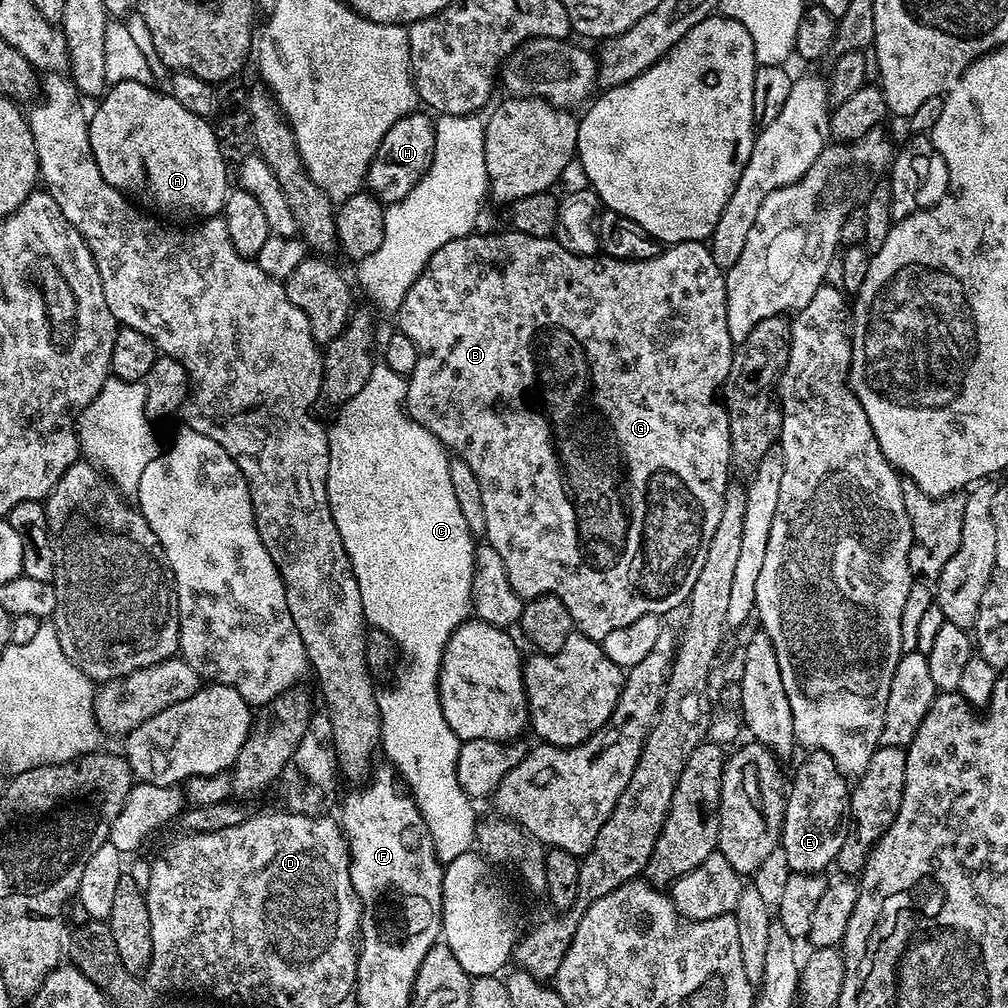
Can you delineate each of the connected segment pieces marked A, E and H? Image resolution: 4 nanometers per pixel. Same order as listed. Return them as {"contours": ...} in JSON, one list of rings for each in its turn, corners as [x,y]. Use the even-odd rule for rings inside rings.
{"contours":[[[[118,82],[103,93],[96,113],[91,113],[88,122],[90,146],[98,162],[98,170],[102,170],[102,178],[153,213],[163,212],[166,216],[181,216],[184,220],[196,222],[219,217],[230,191],[230,168],[218,150],[211,123],[198,118],[198,114],[190,114],[190,110],[174,102],[170,94],[164,93],[163,96],[154,89],[142,82]]],[[[815,750],[807,753],[808,757],[801,762],[790,776],[790,787],[786,792],[784,802],[784,824],[778,830],[778,844],[784,848],[784,860],[793,873],[827,873],[836,863],[836,854],[842,850],[842,842],[848,833],[848,798],[850,784],[844,773],[840,772],[836,763],[825,752]]],[[[417,110],[409,116],[398,118],[390,130],[386,130],[386,138],[378,146],[372,165],[368,167],[367,187],[381,204],[397,204],[412,195],[414,186],[430,170],[430,162],[434,158],[436,145],[436,124],[431,115]]]]}

